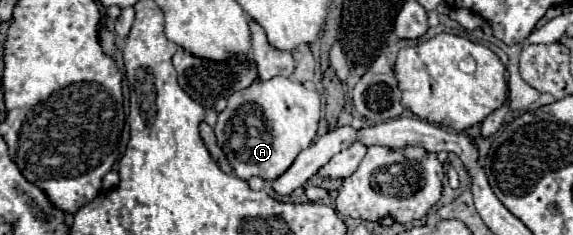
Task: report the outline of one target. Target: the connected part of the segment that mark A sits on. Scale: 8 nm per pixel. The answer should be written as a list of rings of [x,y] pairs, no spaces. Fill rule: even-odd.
[[[272,77],[234,93],[228,99],[228,107],[218,115],[214,131],[220,149],[240,179],[248,181],[250,177],[260,177],[264,181],[274,181],[286,173],[298,153],[314,141],[318,123],[318,91],[288,77]]]

